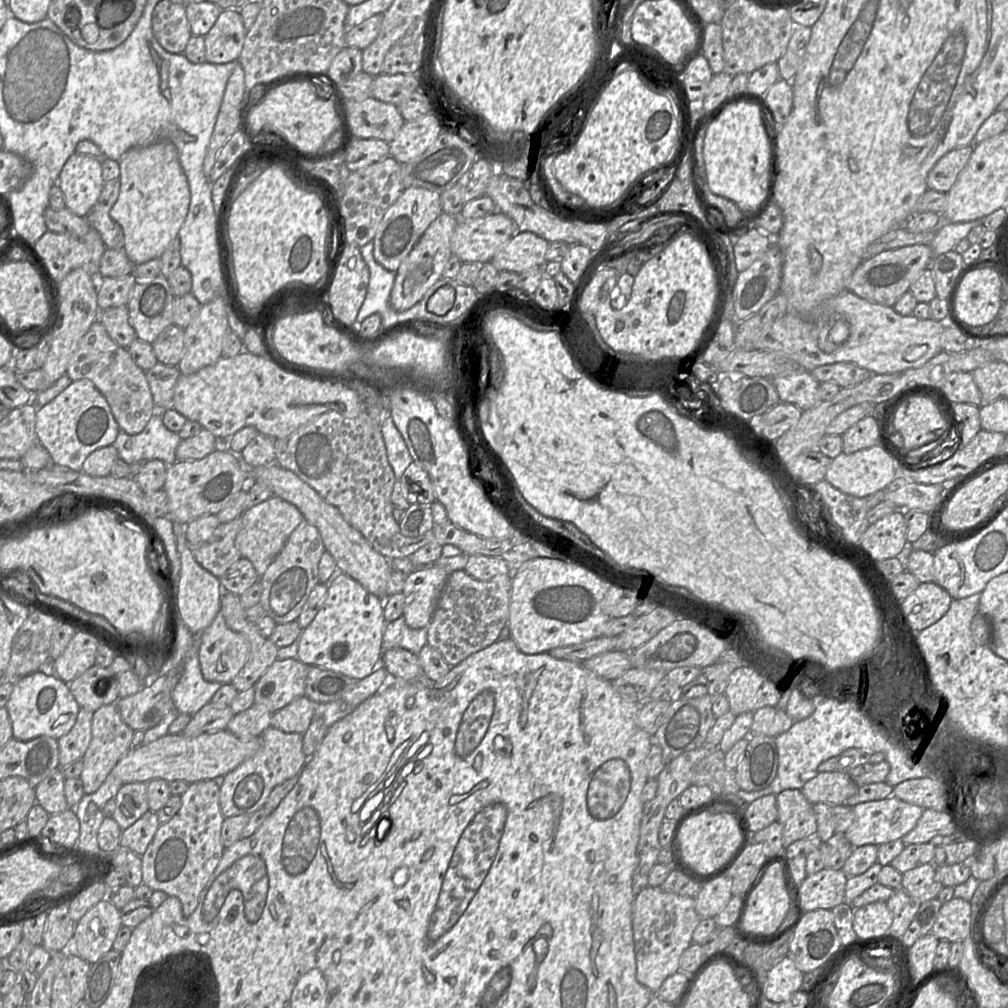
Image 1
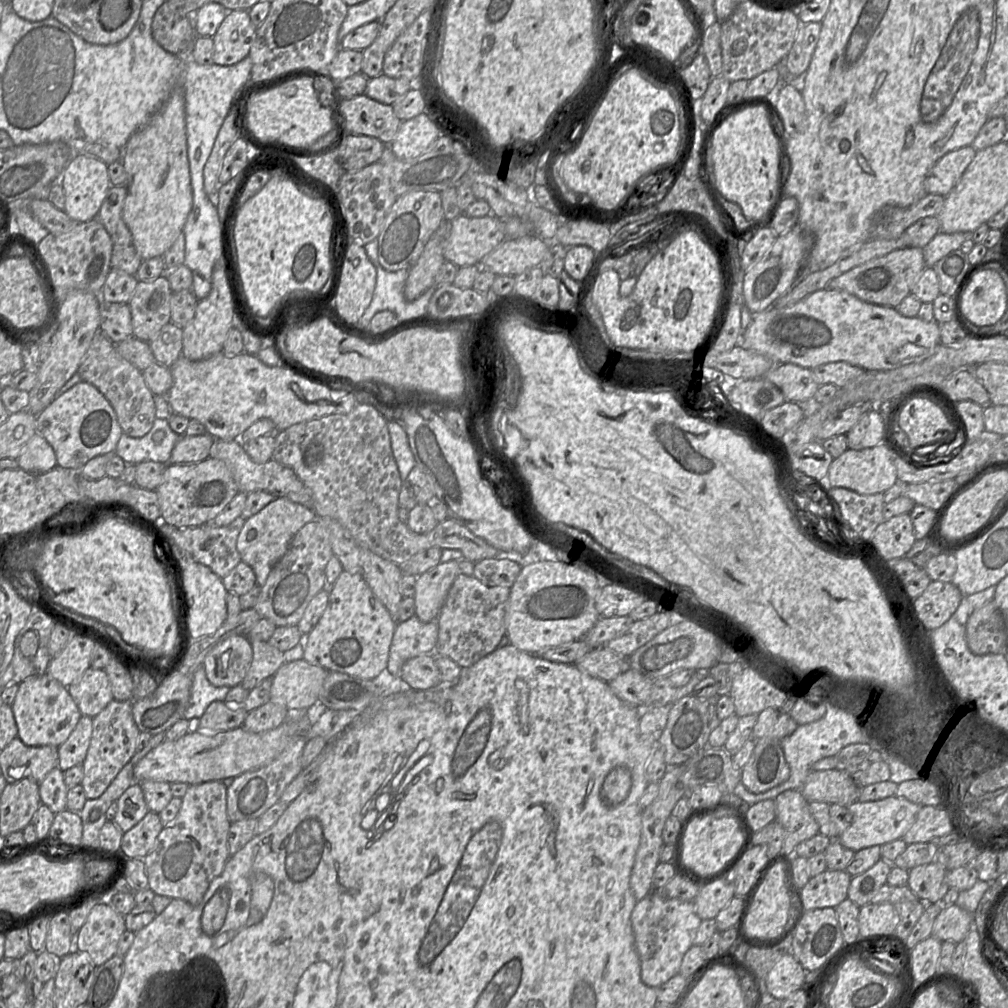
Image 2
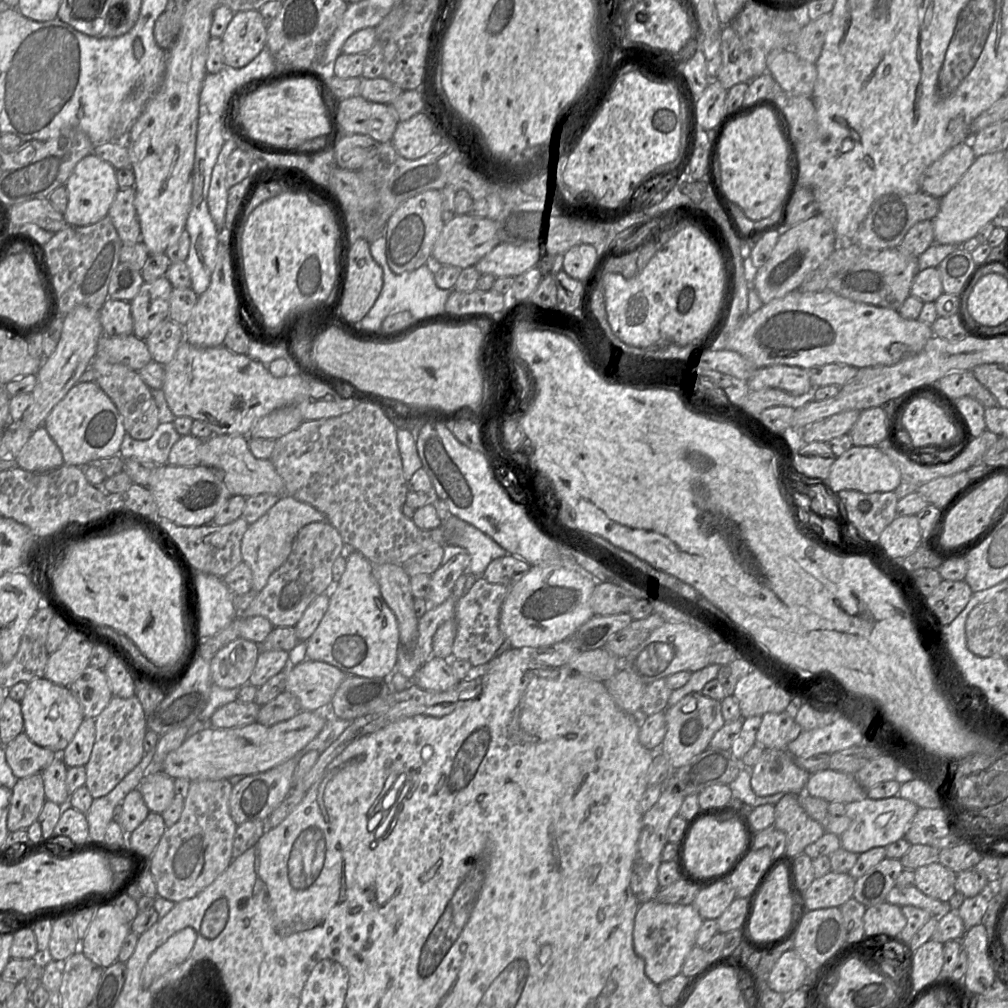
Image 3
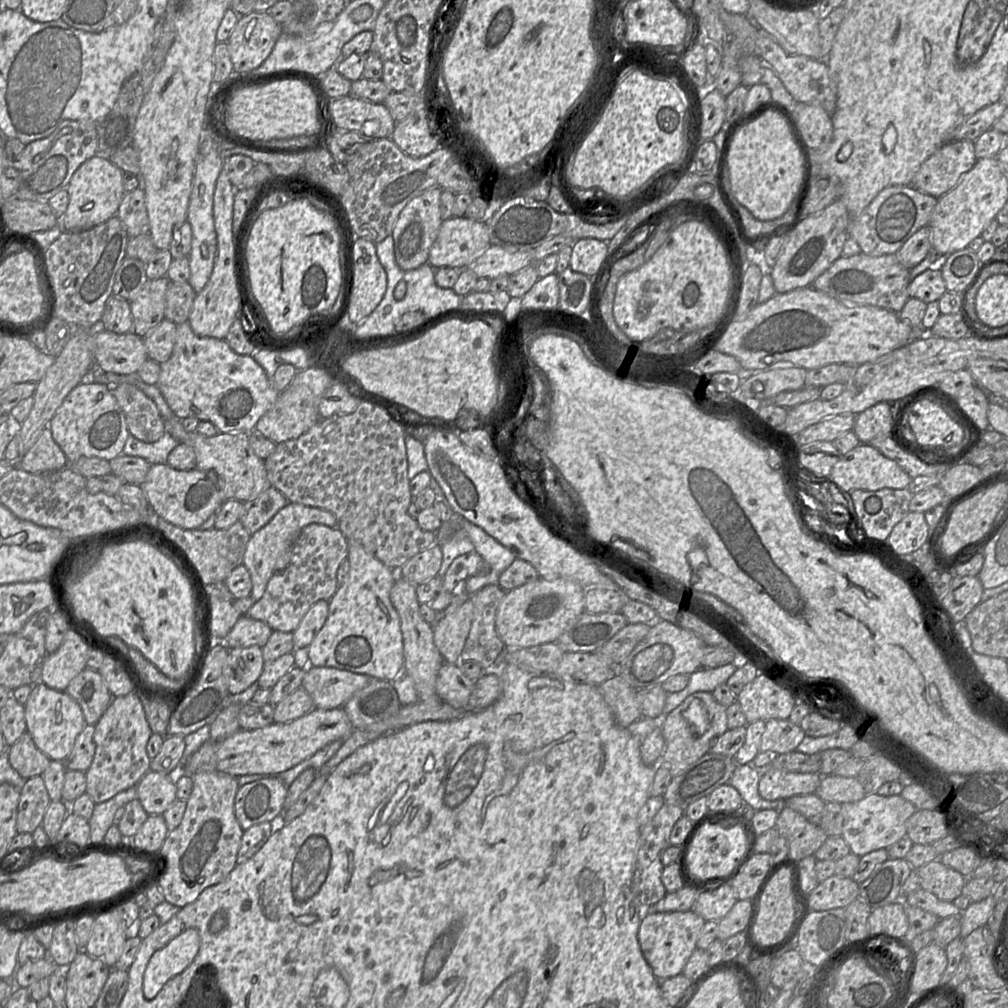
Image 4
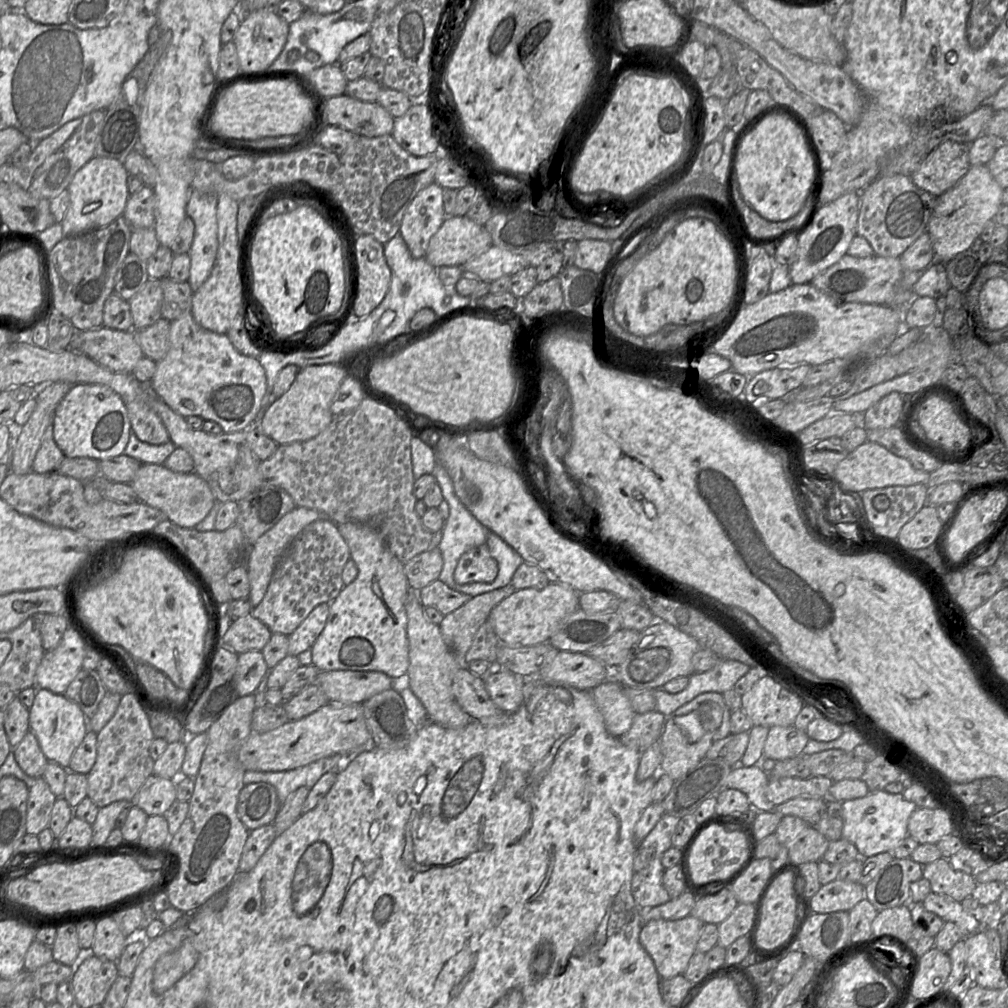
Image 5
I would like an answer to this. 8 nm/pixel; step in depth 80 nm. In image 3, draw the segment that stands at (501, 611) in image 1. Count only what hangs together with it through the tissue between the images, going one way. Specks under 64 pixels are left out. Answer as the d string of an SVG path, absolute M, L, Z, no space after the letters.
M477 578L471 589L457 601L454 614L457 634L453 643L453 658L467 660L472 666L481 667L497 655L497 650L505 640L499 619L501 606L509 589L507 586Z

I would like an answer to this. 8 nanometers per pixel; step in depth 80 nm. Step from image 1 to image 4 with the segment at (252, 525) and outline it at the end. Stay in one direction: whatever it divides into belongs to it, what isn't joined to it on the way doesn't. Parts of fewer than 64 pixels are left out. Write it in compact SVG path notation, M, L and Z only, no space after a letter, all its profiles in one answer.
M288 502L265 526L250 536L243 557L243 565L247 568L251 577L252 590L250 596L255 602L263 596L271 577L288 566L291 560L291 548L295 540L301 530L312 523L337 528L337 520L333 513L318 507Z

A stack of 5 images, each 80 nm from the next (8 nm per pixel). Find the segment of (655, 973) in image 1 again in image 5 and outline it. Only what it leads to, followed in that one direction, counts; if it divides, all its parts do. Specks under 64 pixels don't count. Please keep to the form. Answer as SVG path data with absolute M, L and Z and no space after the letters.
M692 915L678 920L651 920L643 924L639 941L652 959L660 979L683 975L688 963L697 951L697 942L704 923Z

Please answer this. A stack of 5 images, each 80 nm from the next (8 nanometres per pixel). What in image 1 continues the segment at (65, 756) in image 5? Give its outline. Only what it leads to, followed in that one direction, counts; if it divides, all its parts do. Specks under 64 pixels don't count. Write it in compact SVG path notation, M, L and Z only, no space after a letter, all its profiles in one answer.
M48 669L38 670L14 681L13 691L5 707L12 723L13 737L20 741L39 736L58 740L72 729L80 709L69 684Z

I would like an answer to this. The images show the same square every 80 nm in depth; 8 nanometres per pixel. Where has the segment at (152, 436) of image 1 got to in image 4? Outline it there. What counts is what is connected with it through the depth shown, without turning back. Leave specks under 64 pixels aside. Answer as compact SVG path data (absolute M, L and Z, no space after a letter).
M166 431L159 440L152 443L140 441L130 434L125 442L122 454L141 457L151 465L164 464L169 453L178 444L179 441Z

